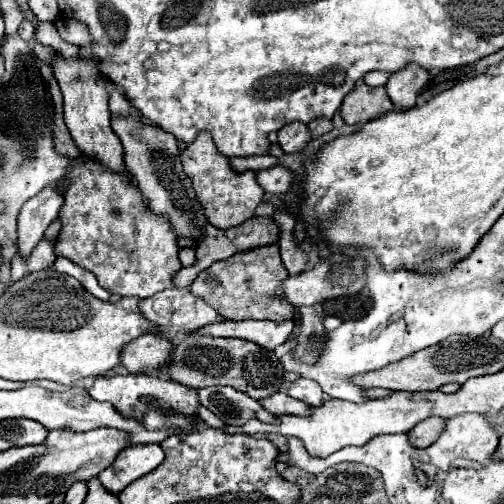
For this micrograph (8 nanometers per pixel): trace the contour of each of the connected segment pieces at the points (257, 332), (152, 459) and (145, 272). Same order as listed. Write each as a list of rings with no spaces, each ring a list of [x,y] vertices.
[[[224,320],[220,324],[208,324],[208,328],[202,328],[196,334],[210,334],[210,336],[224,336],[224,338],[244,338],[250,340],[266,350],[274,350],[276,346],[284,344],[296,322],[286,320],[282,324],[276,324],[272,320],[242,320],[242,322],[232,322]]]
[[[142,444],[142,446],[126,446],[116,460],[98,474],[100,484],[112,492],[120,494],[130,482],[142,478],[152,472],[164,460],[164,450],[160,444]]]
[[[82,158],[74,160],[64,178],[68,180],[68,188],[64,188],[64,206],[60,210],[62,230],[60,240],[56,242],[56,254],[90,270],[102,288],[108,288],[118,296],[146,298],[172,288],[172,276],[182,268],[176,236],[172,236],[168,220],[160,220],[160,216],[152,216],[152,212],[148,212],[148,202],[142,198],[140,190],[124,174],[116,174],[102,164]]]

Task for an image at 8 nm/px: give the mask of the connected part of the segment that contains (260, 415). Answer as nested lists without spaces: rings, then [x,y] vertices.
[[[232,386],[200,388],[198,400],[202,406],[214,412],[222,422],[228,422],[232,426],[246,424],[252,416],[256,416],[262,422],[274,420],[274,416],[268,410],[264,410],[258,400],[246,396],[244,392],[234,390]]]

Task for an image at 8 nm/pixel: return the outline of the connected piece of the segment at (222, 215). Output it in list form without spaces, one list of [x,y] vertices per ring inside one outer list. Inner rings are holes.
[[[200,132],[196,136],[196,140],[180,152],[180,160],[182,160],[184,172],[188,174],[188,178],[194,184],[200,204],[204,204],[204,208],[208,212],[212,226],[232,228],[232,226],[240,226],[242,222],[246,222],[248,218],[254,216],[256,206],[264,198],[264,190],[256,182],[256,174],[252,170],[242,172],[242,174],[234,172],[230,168],[228,158],[218,152],[218,148],[208,132]]]

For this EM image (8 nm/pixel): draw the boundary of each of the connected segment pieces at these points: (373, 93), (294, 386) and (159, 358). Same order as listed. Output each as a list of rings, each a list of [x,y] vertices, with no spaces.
[[[358,84],[342,102],[340,116],[346,124],[364,124],[376,120],[394,110],[392,100],[388,100],[386,88],[372,88]]]
[[[298,378],[296,382],[292,382],[286,394],[296,398],[296,400],[302,400],[308,406],[320,406],[322,404],[322,388],[308,378]]]
[[[142,334],[120,350],[120,364],[132,374],[158,374],[160,368],[168,362],[172,352],[172,342],[160,340],[156,334]]]

